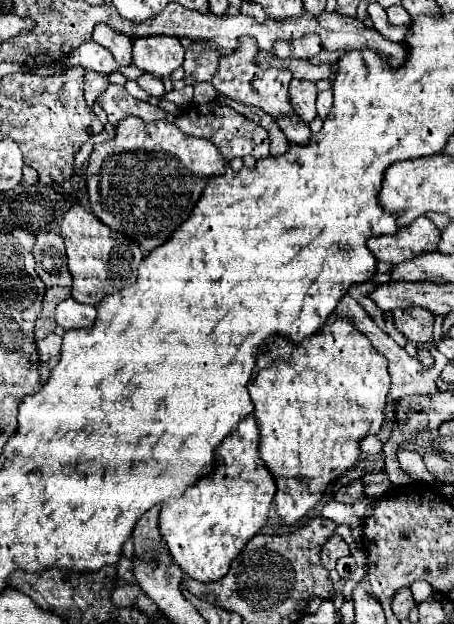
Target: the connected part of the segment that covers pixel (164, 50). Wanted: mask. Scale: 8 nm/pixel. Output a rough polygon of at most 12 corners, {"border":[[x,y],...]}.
{"border":[[175,36],[133,40],[133,64],[161,80],[183,64]]}

